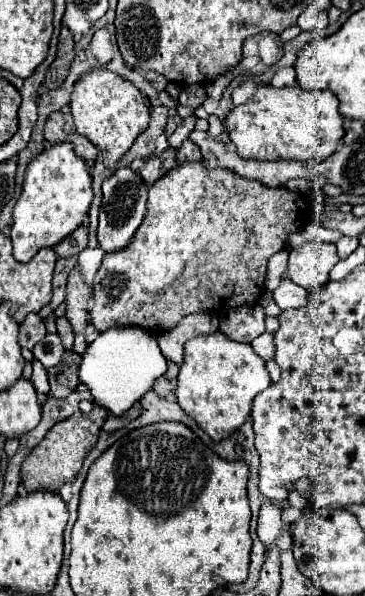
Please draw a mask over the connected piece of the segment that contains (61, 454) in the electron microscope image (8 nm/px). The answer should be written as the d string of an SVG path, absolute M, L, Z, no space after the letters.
M94 405L94 409L90 413L80 413L80 415L68 417L66 421L60 421L58 425L54 425L46 433L44 441L38 447L34 447L30 451L30 455L26 457L26 461L22 463L22 483L26 485L28 493L32 493L36 489L58 491L68 479L76 477L82 469L84 457L96 445L98 433L100 433L106 417L108 417L106 409L102 409L100 405Z

